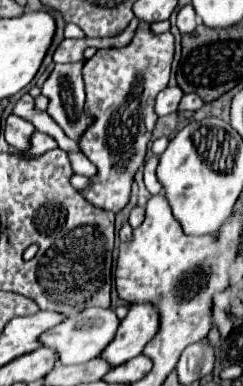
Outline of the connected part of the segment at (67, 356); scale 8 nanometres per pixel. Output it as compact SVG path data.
M86 308L84 312L80 312L76 316L64 318L58 326L46 330L38 340L42 346L56 352L56 360L60 364L66 364L66 366L84 364L84 362L96 358L102 352L102 348L106 348L106 344L116 334L118 324L120 324L120 320L116 318L116 314L110 308Z

